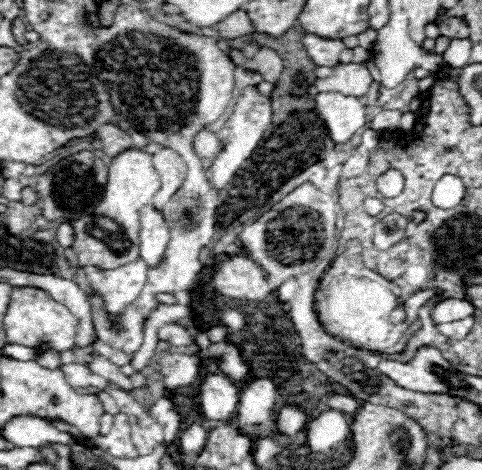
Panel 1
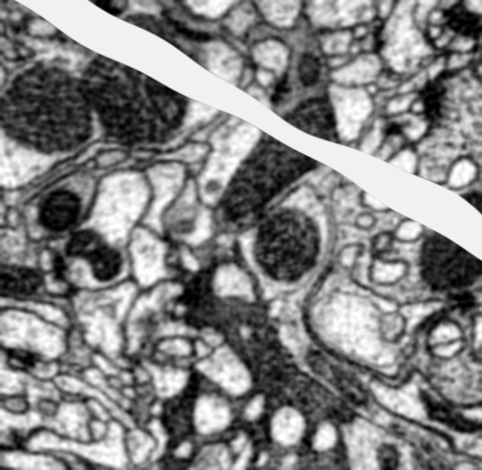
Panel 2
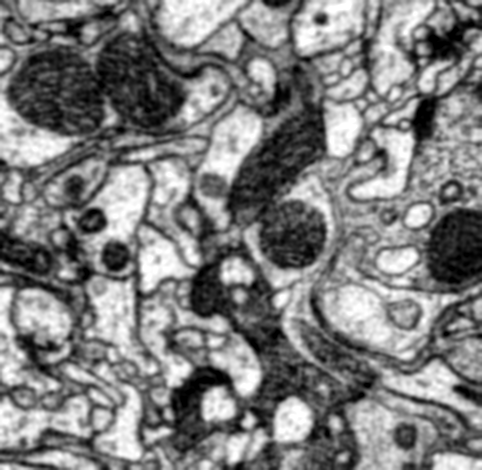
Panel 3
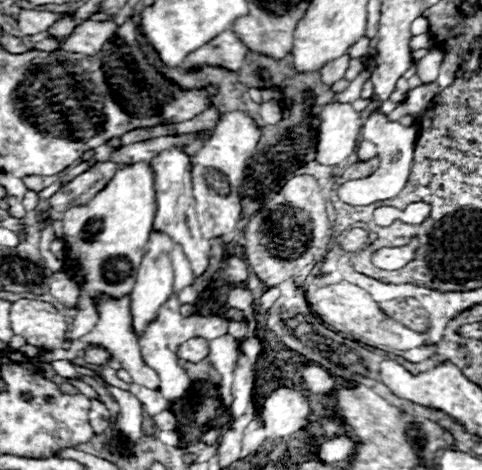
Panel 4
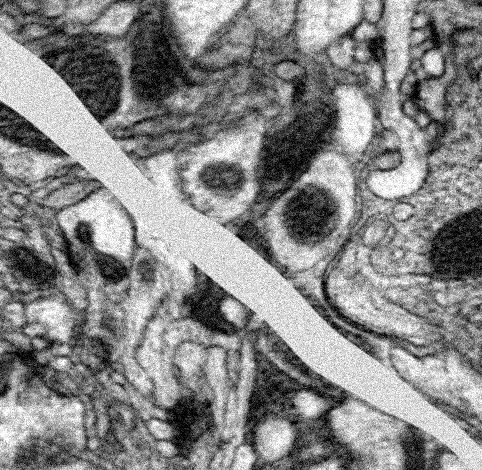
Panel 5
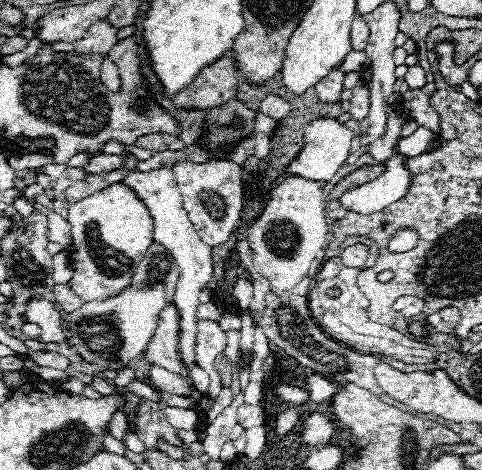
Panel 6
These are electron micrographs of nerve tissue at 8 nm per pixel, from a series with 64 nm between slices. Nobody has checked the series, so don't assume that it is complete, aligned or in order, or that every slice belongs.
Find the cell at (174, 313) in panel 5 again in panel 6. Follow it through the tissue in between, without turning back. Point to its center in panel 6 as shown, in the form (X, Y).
(160, 190)

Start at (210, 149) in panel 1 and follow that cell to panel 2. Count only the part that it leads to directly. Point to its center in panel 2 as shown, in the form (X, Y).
(193, 152)

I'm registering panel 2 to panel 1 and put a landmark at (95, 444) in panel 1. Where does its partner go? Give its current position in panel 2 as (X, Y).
(90, 451)

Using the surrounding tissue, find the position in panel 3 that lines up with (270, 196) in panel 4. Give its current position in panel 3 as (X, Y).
(273, 198)

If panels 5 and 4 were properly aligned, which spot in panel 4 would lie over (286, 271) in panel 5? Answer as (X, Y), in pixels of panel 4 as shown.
(265, 285)

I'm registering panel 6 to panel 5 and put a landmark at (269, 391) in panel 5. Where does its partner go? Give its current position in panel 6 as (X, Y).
(278, 374)

